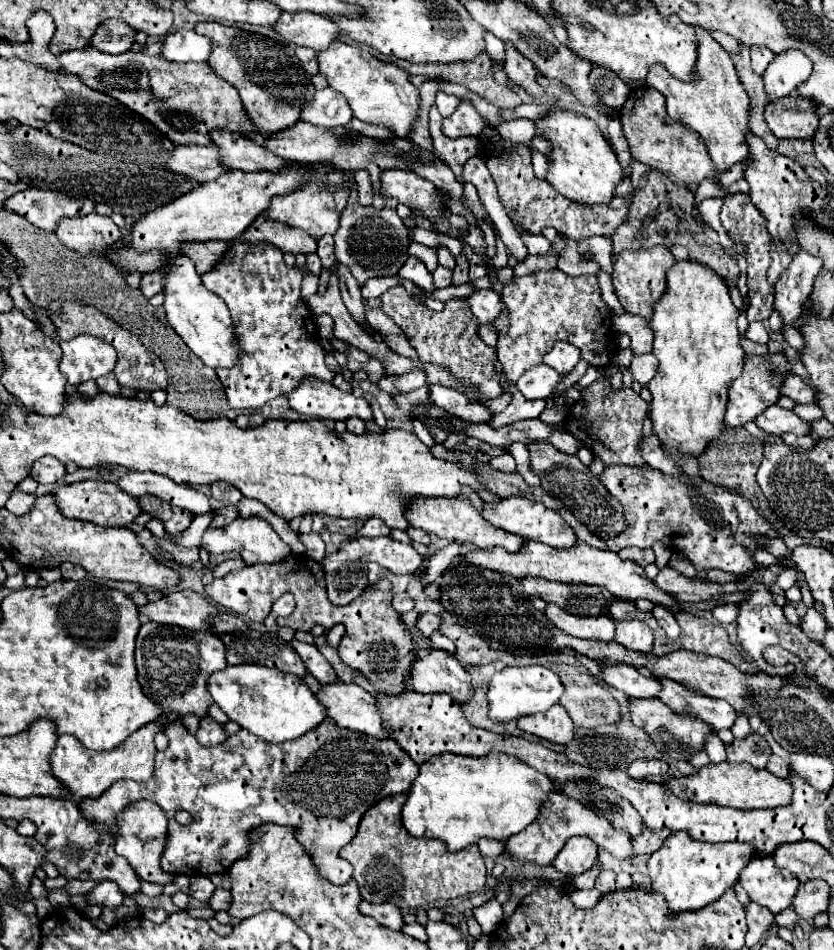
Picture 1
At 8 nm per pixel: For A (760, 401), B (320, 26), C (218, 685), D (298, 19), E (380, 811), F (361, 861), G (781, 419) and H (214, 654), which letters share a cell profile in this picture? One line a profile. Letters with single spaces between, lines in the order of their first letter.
A
B D
C
E F
G
H

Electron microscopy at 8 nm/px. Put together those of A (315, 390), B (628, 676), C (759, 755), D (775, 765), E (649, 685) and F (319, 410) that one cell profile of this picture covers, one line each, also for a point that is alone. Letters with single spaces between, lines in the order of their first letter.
A F
B E
C
D

